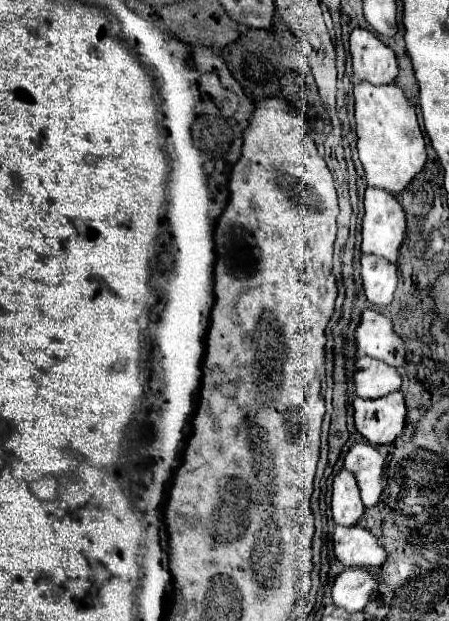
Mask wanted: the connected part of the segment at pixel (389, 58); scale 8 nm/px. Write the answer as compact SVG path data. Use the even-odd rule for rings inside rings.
M368 29L350 33L354 77L368 83L394 83L398 75L396 53Z

